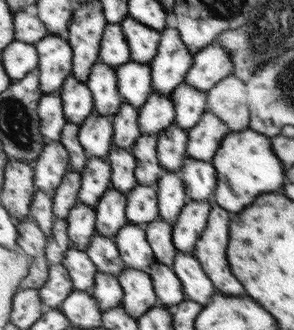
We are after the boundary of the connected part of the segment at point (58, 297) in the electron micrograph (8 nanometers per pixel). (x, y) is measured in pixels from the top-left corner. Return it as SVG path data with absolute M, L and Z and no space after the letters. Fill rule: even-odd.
M60 263L51 266L50 278L39 293L48 309L58 309L75 289L69 268Z

